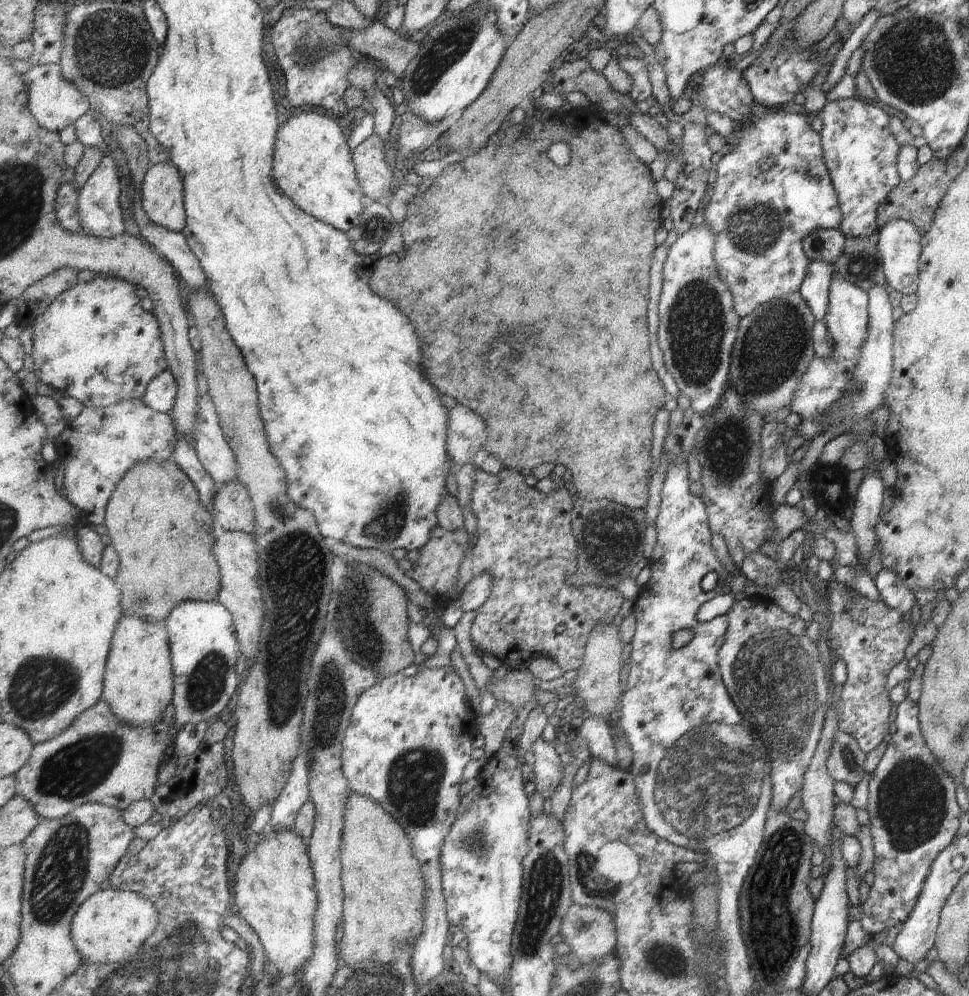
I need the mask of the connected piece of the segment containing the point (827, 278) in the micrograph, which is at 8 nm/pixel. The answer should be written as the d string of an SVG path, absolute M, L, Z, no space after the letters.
M824 259L811 260L799 290L801 297L810 307L815 320L824 324L832 278L833 264L830 261Z

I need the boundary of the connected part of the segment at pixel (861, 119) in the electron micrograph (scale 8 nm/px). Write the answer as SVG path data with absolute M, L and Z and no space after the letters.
M858 95L849 99L837 99L827 102L824 108L817 113L822 120L822 130L819 132L822 141L823 157L825 165L834 185L843 221L838 230L842 231L846 238L862 238L877 234L877 210L880 203L889 195L889 192L900 184L901 178L897 169L897 160L900 146L890 131L890 117L877 107L873 101L860 100Z

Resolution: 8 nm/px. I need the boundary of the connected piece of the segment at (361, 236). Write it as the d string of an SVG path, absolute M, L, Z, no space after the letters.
M374 202L366 206L362 222L347 233L361 255L375 259L384 244L394 236L396 228L401 228L401 225L387 204Z

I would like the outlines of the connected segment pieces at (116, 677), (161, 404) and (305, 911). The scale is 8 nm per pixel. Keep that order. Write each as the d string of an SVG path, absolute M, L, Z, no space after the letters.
M124 616L115 634L105 679L103 699L112 705L120 720L135 727L150 727L162 721L164 712L168 710L170 704L173 704L176 688L174 653L166 623L142 617Z
M170 369L157 376L149 388L144 400L152 408L163 413L171 413L179 398L179 381Z
M278 831L276 834L278 834L278 836L264 838L260 843L256 842L256 847L253 850L250 850L249 854L244 858L240 869L237 871L237 885L234 889L237 894L237 912L243 916L243 918L252 926L253 930L258 934L263 946L265 947L267 955L270 958L273 968L277 969L277 971L281 971L281 974L286 976L296 974L299 970L302 970L315 955L315 948L317 945L316 921L320 897L319 888L317 887L317 876L315 875L315 868L311 859L311 854L308 846L304 844L304 840L302 840L303 838L300 833L294 831Z

